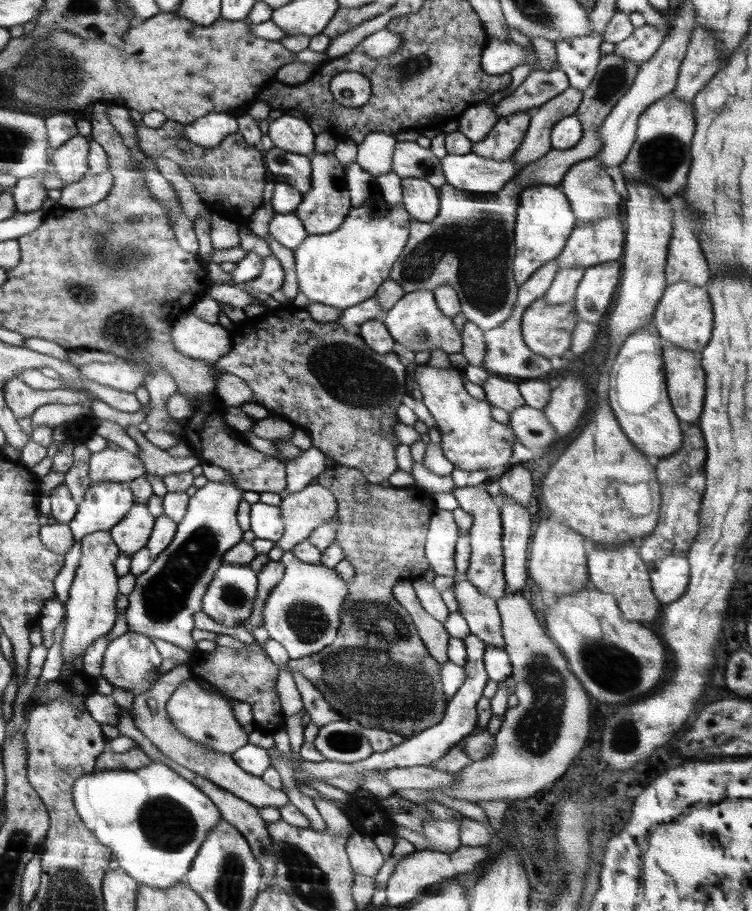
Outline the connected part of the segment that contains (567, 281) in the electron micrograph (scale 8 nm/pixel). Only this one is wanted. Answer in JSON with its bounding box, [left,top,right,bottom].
[543,267,585,305]

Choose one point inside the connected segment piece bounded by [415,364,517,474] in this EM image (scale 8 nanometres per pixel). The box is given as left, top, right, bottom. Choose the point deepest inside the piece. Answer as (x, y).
(471, 438)

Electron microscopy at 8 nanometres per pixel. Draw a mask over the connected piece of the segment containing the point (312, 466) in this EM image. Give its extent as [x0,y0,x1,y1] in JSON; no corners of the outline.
[279,447,328,498]

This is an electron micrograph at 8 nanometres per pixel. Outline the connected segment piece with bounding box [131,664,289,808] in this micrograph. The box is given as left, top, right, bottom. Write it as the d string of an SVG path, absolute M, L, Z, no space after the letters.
M182 665L175 667L172 671L166 672L159 676L153 688L137 694L134 697L132 706L133 721L136 728L151 740L152 744L162 754L166 755L170 760L176 762L180 766L199 774L202 778L209 780L234 794L238 798L253 804L254 807L282 807L289 802L287 794L282 789L270 788L262 779L261 776L254 776L242 770L237 762L234 762L232 755L216 752L213 748L205 746L191 740L185 734L182 734L169 719L168 702L173 696L173 692L181 686L184 681L193 678L188 666Z

